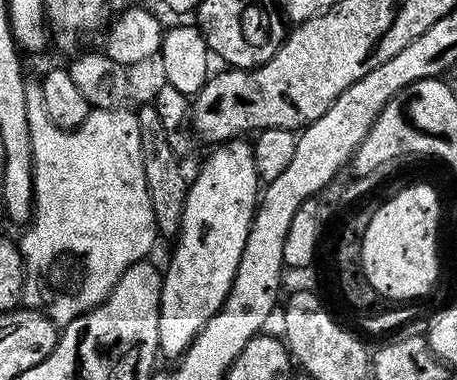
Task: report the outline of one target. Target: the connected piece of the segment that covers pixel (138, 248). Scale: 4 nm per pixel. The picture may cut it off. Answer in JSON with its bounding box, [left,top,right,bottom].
[17,81,159,325]

